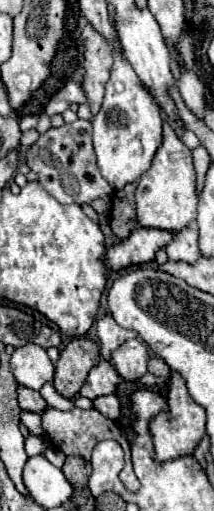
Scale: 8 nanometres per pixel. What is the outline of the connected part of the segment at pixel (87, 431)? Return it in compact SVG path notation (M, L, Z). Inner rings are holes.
M47 407L43 413L41 413L41 421L43 421L43 429L45 433L49 435L49 443L63 451L65 455L81 455L89 461L91 457L91 451L93 447L97 445L97 441L103 441L103 439L115 439L123 451L125 451L125 467L121 471L121 483L125 485L125 489L129 489L131 493L135 493L139 489L139 479L135 477L133 473L133 467L131 467L131 459L129 459L129 443L123 435L123 431L119 429L119 425L111 419L107 419L105 415L101 415L97 409L79 409L79 407L73 407L71 411L59 411L59 409L53 409L53 407Z

